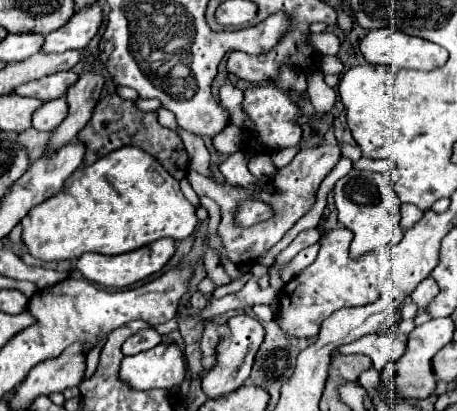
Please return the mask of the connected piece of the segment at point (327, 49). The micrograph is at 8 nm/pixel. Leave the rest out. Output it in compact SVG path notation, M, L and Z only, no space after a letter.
M333 33L311 35L311 37L309 37L309 43L313 45L315 51L319 51L319 53L323 53L323 55L337 55L337 53L339 53L339 47L341 47L339 37L333 35Z

